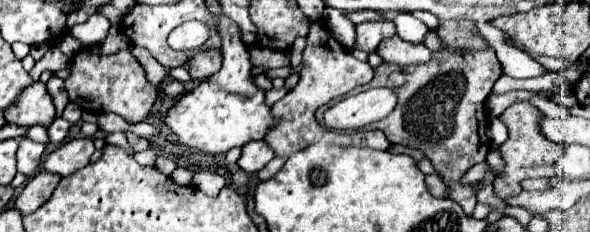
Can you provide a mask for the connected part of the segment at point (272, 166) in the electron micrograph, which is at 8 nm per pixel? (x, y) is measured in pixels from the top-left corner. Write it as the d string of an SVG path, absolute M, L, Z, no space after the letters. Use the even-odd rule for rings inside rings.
M308 19L308 27L310 27L310 33L308 33L308 37L306 37L306 49L304 49L304 53L302 53L302 63L304 63L304 67L300 69L300 81L296 83L296 87L294 87L292 91L288 91L288 93L286 93L278 103L274 103L274 107L272 107L272 115L274 115L274 119L276 119L276 125L266 133L264 143L268 143L268 147L276 153L276 157L274 157L266 167L262 167L262 169L258 171L258 177L260 177L262 181L274 177L274 175L282 169L282 165L286 163L286 159L290 157L290 153L300 151L300 149L306 149L306 147L310 147L310 145L314 145L314 143L336 145L336 141L340 141L340 145L350 145L350 143L353 143L355 146L370 147L370 149L388 149L388 147L390 147L390 143L388 143L386 139L383 139L383 132L380 130L355 132L351 135L352 141L350 141L348 135L344 135L344 137L342 137L342 135L336 135L334 131L328 131L328 129L324 129L324 127L320 127L320 125L316 123L314 111L316 111L320 105L328 103L328 99L332 99L332 97L338 97L338 95L344 95L344 93L352 91L352 89L358 87L358 85L370 83L372 77L374 77L374 69L372 69L368 63L358 61L346 47L342 47L342 45L328 33L328 29L326 29L326 25L324 25L322 21L310 21L310 19Z

